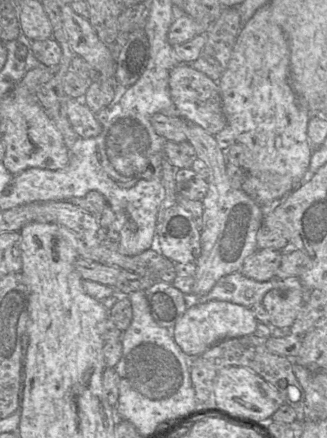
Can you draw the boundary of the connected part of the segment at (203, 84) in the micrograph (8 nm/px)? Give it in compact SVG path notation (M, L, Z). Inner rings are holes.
M180 64L170 71L169 90L177 115L186 122L202 127L211 135L216 135L228 125L223 112L218 81L194 69L191 64Z

